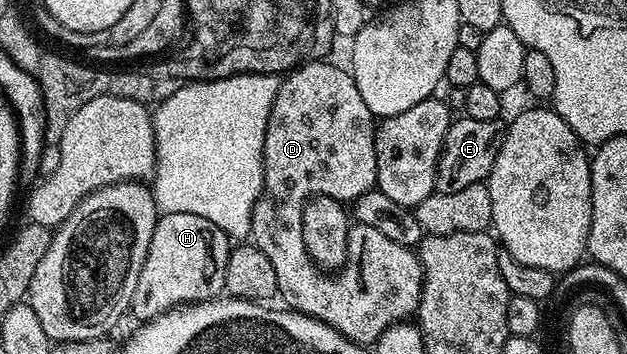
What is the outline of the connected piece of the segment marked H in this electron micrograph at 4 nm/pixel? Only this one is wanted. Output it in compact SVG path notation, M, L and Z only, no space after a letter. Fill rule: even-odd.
M190 212L161 213L154 224L154 234L150 236L142 272L138 272L131 317L140 318L136 320L157 318L174 306L221 297L226 260L232 248L228 233L218 228L218 224L206 220L206 216L194 216Z

